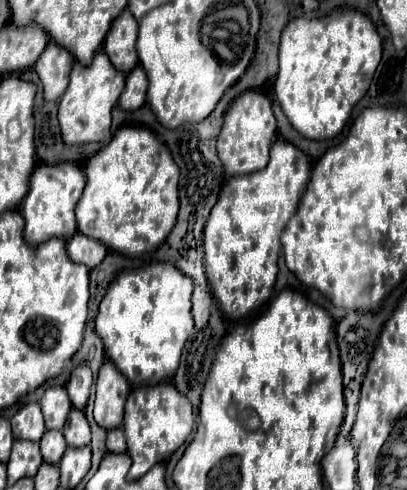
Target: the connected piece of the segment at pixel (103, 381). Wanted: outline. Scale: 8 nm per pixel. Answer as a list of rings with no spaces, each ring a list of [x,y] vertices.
[[[109,362],[101,366],[95,394],[95,422],[105,428],[119,428],[123,424],[123,408],[129,396],[127,378]]]

